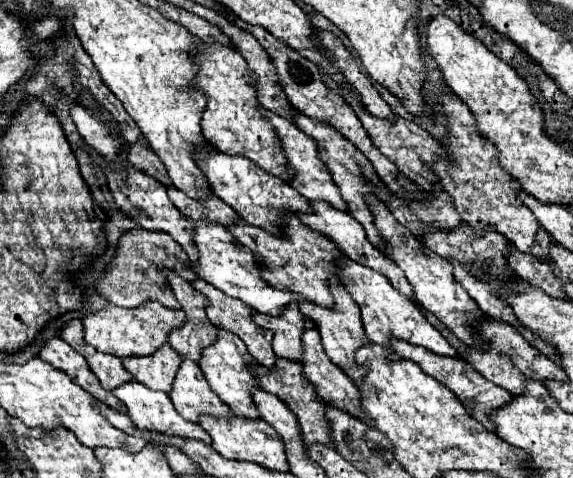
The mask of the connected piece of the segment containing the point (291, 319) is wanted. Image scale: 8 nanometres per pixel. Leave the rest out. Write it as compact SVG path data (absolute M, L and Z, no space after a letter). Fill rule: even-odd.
M288 306L288 310L280 314L280 318L268 318L268 314L256 314L256 310L252 310L252 320L258 326L274 332L272 348L280 358L288 360L300 358L302 354L300 336L304 332L304 316L300 314L298 306Z

